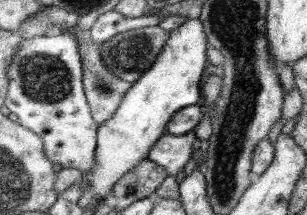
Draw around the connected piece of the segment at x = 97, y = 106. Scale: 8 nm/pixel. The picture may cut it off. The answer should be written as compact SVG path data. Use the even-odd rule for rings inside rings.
M79 25L70 26L58 33L77 35L78 52L82 56L82 83L92 115L102 125L118 109L124 94L131 84L116 77L102 61L98 45L92 42L89 31L83 31Z

